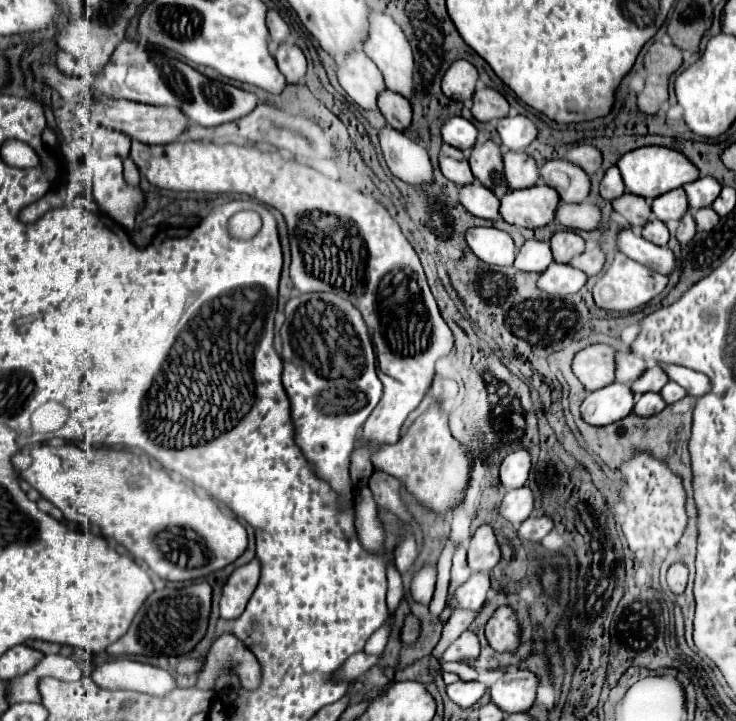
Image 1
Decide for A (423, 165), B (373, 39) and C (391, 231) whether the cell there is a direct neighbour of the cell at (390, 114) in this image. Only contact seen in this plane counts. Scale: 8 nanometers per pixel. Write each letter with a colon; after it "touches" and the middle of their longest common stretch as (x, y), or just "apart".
A: touches (393, 127)
B: touches (397, 92)
C: apart

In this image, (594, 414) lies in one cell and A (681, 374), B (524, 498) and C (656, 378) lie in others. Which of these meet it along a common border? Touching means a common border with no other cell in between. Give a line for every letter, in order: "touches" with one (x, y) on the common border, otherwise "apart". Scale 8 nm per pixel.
A: apart
B: apart
C: touches (632, 392)

